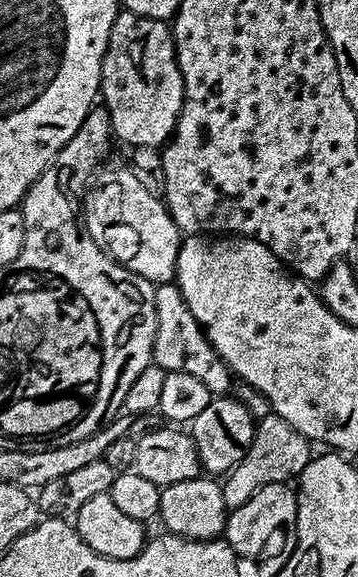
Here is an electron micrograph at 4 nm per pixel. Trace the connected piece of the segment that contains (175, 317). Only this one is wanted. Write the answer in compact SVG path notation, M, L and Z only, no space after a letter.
M176 282L162 283L156 288L157 300L157 332L155 333L155 345L153 346L153 362L159 364L164 371L182 371L197 375L203 385L207 385L210 396L221 397L232 383L234 376L229 370L229 364L224 363L217 351L210 345L205 337L191 309L187 307L187 301Z

